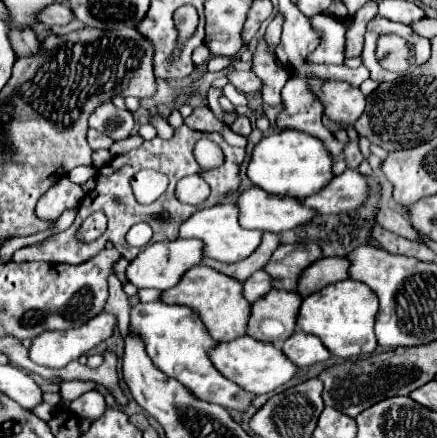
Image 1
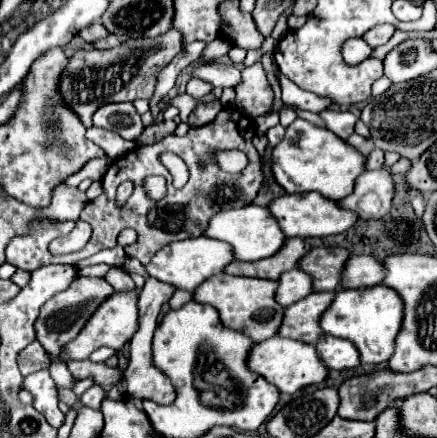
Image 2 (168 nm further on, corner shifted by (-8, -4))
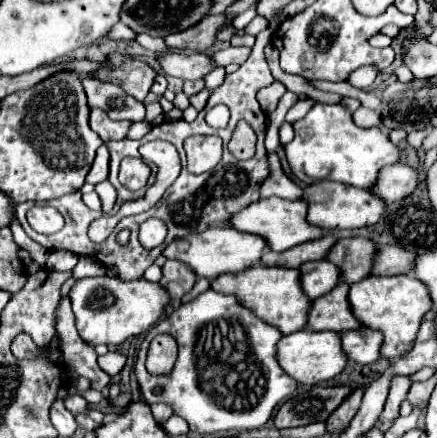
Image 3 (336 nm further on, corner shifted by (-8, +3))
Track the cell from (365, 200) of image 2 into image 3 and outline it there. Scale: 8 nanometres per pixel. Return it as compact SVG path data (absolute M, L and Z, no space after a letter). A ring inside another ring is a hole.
M396 163L396 165L388 165L380 171L380 181L376 181L376 185L370 191L380 193L380 197L384 197L388 203L392 203L392 201L400 201L400 199L412 195L416 191L418 183L420 183L420 177L418 177L416 167Z

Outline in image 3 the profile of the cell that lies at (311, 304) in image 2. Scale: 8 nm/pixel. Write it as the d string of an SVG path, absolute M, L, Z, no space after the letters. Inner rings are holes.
M348 283L336 285L332 293L318 297L312 303L306 329L310 331L352 331L360 329L362 323L354 317L348 301Z

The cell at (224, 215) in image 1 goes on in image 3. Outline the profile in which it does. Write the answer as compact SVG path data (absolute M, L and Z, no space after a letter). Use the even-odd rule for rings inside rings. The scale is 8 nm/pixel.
M268 197L268 199L260 199L252 205L248 205L248 209L242 209L240 213L236 213L236 217L232 217L232 225L238 231L246 231L246 233L256 233L262 235L272 251L286 251L292 249L296 245L320 239L326 235L326 231L318 225L308 223L306 219L306 211L308 211L308 203L304 199L298 201L286 201L286 199L278 199L278 197Z

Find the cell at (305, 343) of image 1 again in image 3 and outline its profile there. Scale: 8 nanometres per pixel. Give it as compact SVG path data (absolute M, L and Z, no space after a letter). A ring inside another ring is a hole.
M356 329L342 333L342 345L348 353L350 361L356 363L374 363L380 359L380 347L382 347L384 335L376 329Z

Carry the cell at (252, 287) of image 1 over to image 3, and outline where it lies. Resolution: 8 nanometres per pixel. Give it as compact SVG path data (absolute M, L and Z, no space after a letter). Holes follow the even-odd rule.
M310 261L300 267L300 279L304 281L304 293L316 299L330 293L340 283L340 267L332 261Z

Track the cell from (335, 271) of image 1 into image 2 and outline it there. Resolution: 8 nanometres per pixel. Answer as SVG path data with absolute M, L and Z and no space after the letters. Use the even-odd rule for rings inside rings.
M350 256L350 260L344 264L342 280L336 292L348 290L348 288L364 288L380 284L384 278L384 268L378 260L372 256Z

